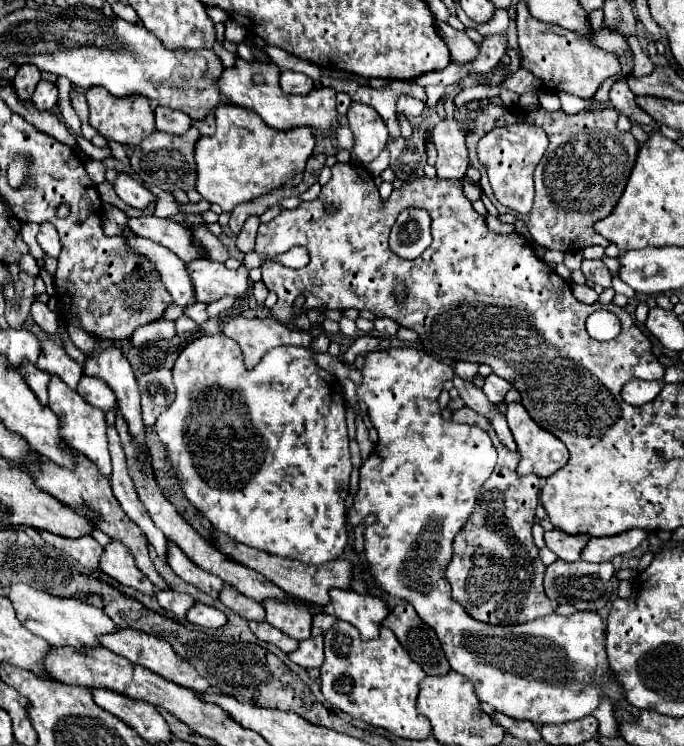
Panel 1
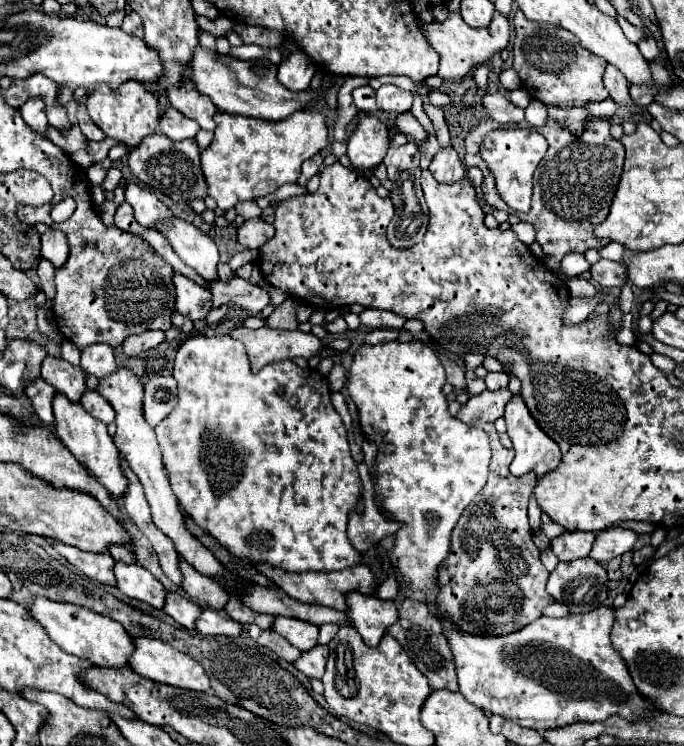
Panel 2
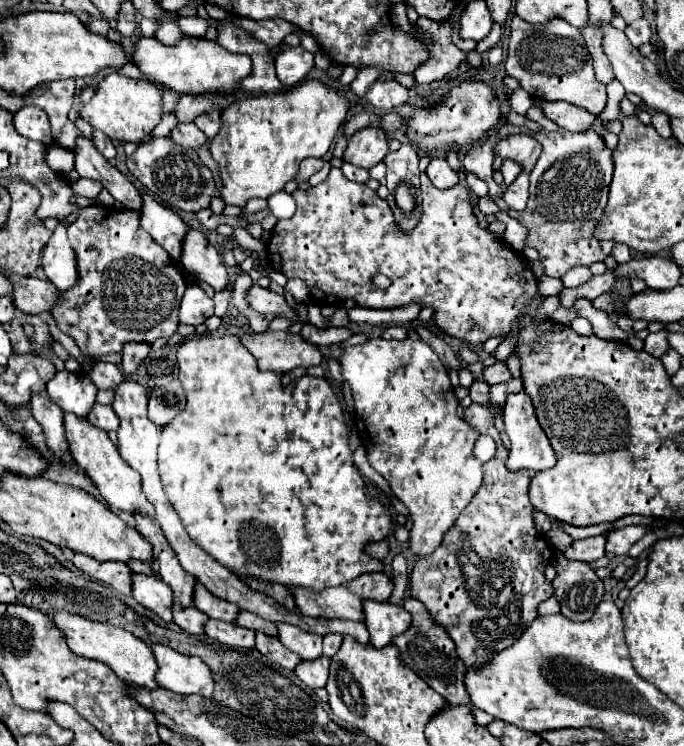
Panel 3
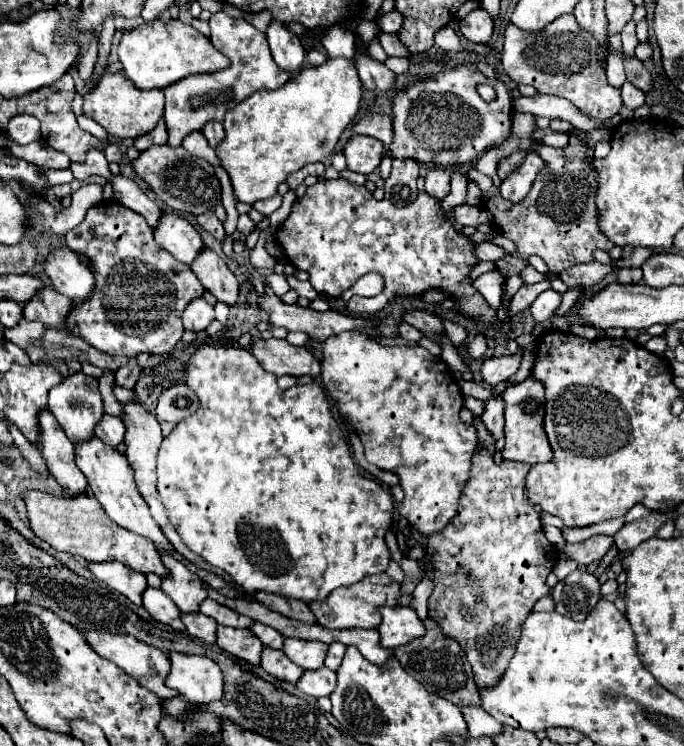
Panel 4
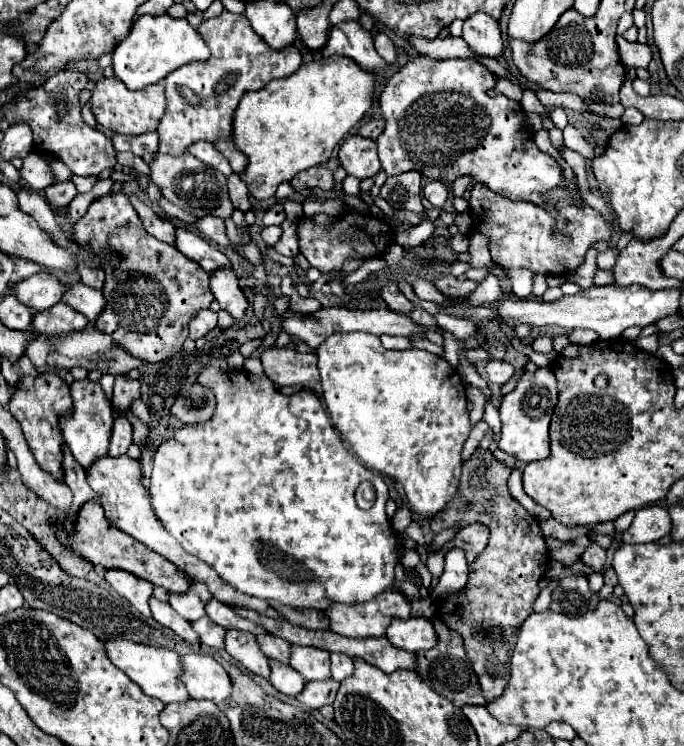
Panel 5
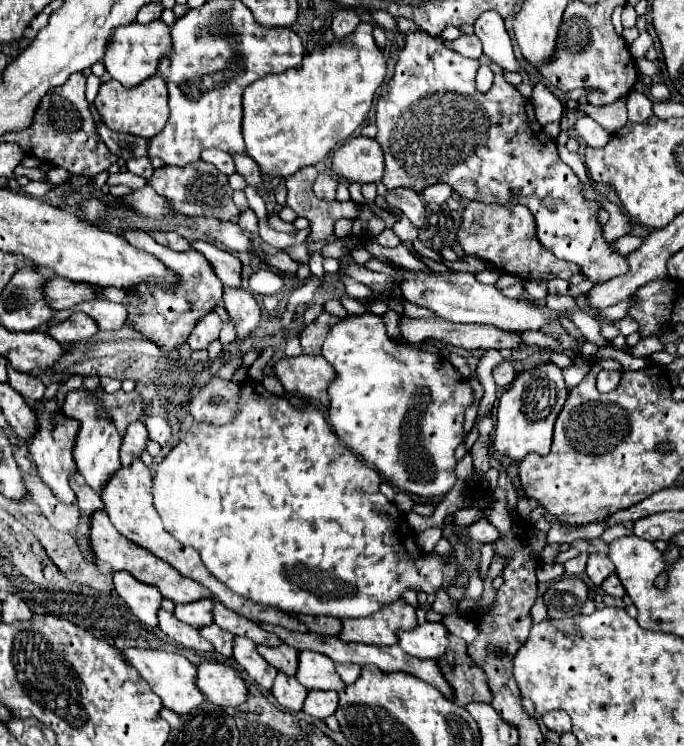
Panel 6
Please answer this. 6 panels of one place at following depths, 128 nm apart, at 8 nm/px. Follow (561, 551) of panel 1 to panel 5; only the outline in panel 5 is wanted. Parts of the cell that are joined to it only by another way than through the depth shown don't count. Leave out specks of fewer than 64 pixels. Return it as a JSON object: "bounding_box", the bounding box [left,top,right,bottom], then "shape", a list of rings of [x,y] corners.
{"bounding_box":[582,544,606,574],"shape":[[[592,544],[592,546],[588,546],[588,548],[584,550],[582,560],[584,560],[584,564],[586,564],[586,566],[590,566],[596,574],[600,574],[600,572],[604,570],[606,550],[604,550],[604,548],[600,548],[600,546],[596,546],[596,544]]]}

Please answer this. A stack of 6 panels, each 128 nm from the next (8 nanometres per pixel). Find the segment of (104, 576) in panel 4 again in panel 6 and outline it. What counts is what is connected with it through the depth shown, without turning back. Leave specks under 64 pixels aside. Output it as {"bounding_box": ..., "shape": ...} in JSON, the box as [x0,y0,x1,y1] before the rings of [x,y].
{"bounding_box":[114,572,162,628],"shape":[[[114,572],[114,586],[142,624],[150,628],[158,626],[158,610],[162,606],[162,594],[158,588],[140,584],[140,580],[128,572]]]}

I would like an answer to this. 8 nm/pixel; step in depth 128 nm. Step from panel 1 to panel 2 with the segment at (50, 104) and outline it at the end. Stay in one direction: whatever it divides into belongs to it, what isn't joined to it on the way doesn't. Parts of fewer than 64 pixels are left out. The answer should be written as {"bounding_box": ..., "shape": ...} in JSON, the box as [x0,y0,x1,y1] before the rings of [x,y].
{"bounding_box":[20,98,48,138],"shape":[[[30,98],[22,108],[20,114],[24,118],[24,122],[42,138],[46,138],[48,134],[48,118],[46,118],[46,110],[44,110],[44,102],[40,98]]]}

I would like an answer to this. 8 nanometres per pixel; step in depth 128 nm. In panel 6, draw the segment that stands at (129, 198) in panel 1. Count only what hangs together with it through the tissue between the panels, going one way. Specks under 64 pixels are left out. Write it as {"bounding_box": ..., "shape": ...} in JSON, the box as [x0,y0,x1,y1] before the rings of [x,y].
{"bounding_box":[192,240,242,288],"shape":[[[204,240],[192,242],[192,248],[202,252],[208,258],[216,276],[222,280],[222,284],[226,288],[240,288],[240,284],[242,284],[242,278],[240,278],[242,262],[234,254],[230,254],[228,250],[222,250],[210,242],[204,242]]]}

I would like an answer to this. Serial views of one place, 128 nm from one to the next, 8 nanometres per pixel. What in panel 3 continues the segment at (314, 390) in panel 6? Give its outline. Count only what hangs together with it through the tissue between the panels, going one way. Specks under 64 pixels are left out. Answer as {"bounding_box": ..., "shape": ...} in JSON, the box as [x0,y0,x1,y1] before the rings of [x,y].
{"bounding_box":[240,332,322,374],"shape":[[[262,332],[244,334],[240,340],[258,360],[260,370],[286,374],[294,368],[310,368],[322,362],[318,348],[310,342],[304,342],[300,334]]]}

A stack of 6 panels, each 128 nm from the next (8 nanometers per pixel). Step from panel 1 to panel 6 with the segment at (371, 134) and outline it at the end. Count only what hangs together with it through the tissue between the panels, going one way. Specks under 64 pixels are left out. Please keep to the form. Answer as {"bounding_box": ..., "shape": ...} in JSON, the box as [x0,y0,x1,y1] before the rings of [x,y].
{"bounding_box":[332,136,384,182],"shape":[[[366,136],[350,138],[334,152],[332,170],[348,182],[380,182],[384,176],[382,148],[376,144],[376,140]]]}

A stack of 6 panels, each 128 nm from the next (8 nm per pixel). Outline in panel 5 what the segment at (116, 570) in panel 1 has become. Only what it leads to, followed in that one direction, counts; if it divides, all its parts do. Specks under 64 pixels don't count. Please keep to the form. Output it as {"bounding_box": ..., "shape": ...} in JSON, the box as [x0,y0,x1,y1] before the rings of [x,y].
{"bounding_box":[150,598,200,644],"shape":[[[150,598],[150,610],[156,622],[160,622],[162,626],[174,630],[182,640],[186,640],[188,644],[196,644],[200,642],[200,638],[196,636],[196,632],[192,632],[192,626],[188,620],[184,620],[180,614],[174,612],[174,608],[166,602],[160,602],[156,598]]]}

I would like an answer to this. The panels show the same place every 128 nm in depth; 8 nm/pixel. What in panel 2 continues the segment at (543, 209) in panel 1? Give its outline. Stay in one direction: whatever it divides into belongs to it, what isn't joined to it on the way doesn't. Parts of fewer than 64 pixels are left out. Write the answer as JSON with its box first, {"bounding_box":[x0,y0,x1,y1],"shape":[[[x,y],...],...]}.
{"bounding_box":[518,120,624,272],"shape":[[[588,120],[586,128],[580,136],[572,136],[564,126],[550,122],[544,128],[538,128],[538,132],[548,140],[548,150],[542,162],[538,164],[534,172],[532,208],[528,214],[518,214],[520,220],[530,222],[536,228],[536,242],[544,250],[544,264],[556,272],[560,268],[560,262],[566,254],[576,252],[584,254],[588,250],[600,250],[600,240],[592,234],[594,226],[600,224],[610,210],[614,190],[618,186],[622,164],[624,164],[624,146],[610,136],[610,122],[608,120]]]}

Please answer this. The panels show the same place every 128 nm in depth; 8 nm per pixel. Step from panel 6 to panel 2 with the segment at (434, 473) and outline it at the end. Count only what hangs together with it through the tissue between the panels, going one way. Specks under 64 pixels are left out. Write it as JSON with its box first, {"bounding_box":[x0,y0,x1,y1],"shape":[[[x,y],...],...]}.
{"bounding_box":[346,340,490,616],"shape":[[[414,340],[414,342],[384,342],[384,344],[364,344],[360,346],[354,356],[352,356],[352,364],[350,364],[350,374],[348,374],[348,382],[346,382],[346,390],[348,390],[348,396],[352,398],[352,402],[356,404],[358,408],[358,414],[360,414],[360,430],[364,434],[364,438],[368,438],[370,442],[374,442],[378,446],[378,456],[376,456],[376,470],[378,470],[378,484],[376,484],[376,500],[386,508],[390,510],[398,522],[404,522],[406,526],[400,528],[396,532],[396,546],[392,548],[392,564],[398,568],[398,576],[402,580],[406,580],[414,592],[420,592],[422,598],[426,600],[430,612],[436,616],[436,608],[432,608],[432,600],[434,600],[434,592],[436,590],[436,566],[440,564],[440,560],[446,558],[448,550],[450,550],[450,532],[452,528],[456,526],[458,518],[462,516],[464,508],[474,500],[474,496],[482,490],[482,486],[486,484],[486,478],[488,478],[488,464],[490,464],[490,444],[488,444],[488,434],[480,428],[470,428],[468,424],[456,420],[454,416],[450,416],[448,412],[448,400],[442,392],[442,386],[446,384],[446,374],[444,374],[444,368],[438,360],[438,356],[432,352],[432,348],[428,348],[426,344]]]}

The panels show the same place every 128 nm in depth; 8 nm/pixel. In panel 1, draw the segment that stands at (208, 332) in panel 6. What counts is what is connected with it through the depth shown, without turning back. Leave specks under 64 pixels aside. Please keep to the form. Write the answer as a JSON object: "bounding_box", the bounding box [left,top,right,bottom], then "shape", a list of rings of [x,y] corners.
{"bounding_box":[128,238,196,308],"shape":[[[128,238],[128,244],[132,246],[134,252],[138,252],[140,256],[152,260],[156,264],[156,270],[162,276],[162,282],[166,286],[166,290],[172,294],[174,302],[182,308],[190,306],[196,302],[196,294],[192,292],[192,278],[188,276],[186,264],[174,256],[174,252],[170,252],[168,248],[148,240],[148,238]]]}

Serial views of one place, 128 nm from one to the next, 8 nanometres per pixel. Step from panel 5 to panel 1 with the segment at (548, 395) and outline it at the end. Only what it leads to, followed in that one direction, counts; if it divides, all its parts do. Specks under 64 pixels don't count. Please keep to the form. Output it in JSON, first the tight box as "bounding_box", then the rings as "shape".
{"bounding_box":[506,402,568,478],"shape":[[[520,402],[508,404],[506,420],[508,420],[508,426],[510,426],[512,434],[514,434],[516,444],[518,444],[520,462],[518,462],[516,472],[518,472],[520,476],[536,474],[536,476],[540,476],[540,478],[548,478],[550,474],[554,474],[556,470],[560,470],[560,468],[568,462],[568,450],[566,450],[566,446],[564,446],[556,436],[552,436],[550,432],[546,432],[544,428],[540,428],[540,426],[528,416],[526,408],[524,408]]]}

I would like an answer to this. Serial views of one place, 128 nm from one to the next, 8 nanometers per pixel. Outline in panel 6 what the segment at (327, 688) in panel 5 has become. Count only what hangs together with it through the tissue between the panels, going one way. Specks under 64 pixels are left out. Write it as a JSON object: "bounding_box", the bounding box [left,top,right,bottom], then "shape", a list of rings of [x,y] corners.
{"bounding_box":[302,690,338,720],"shape":[[[312,690],[312,692],[308,692],[308,698],[306,698],[302,710],[314,718],[326,720],[328,716],[332,716],[336,712],[336,708],[338,708],[338,694],[336,692]]]}

